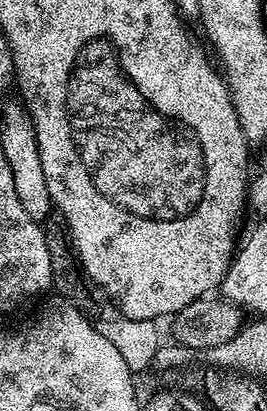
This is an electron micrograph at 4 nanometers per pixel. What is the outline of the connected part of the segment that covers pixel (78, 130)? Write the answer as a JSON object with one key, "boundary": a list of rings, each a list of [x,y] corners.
{"boundary":[[[96,41],[94,45],[98,45],[98,51],[96,47],[94,51],[88,47],[80,63],[70,63],[64,85],[64,119],[74,153],[78,155],[90,185],[106,203],[140,221],[172,225],[172,221],[184,219],[186,213],[202,207],[206,201],[210,167],[200,131],[186,119],[162,111],[158,103],[142,91],[126,69],[116,41]]]}

